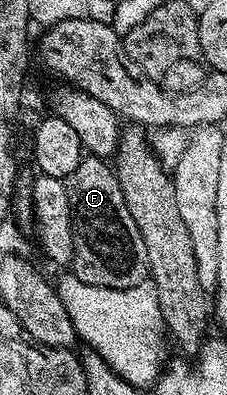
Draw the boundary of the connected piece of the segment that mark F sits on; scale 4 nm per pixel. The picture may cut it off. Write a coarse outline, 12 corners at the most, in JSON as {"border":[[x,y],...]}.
{"border":[[114,170],[67,175],[73,257],[85,285],[149,275],[145,241]]}

